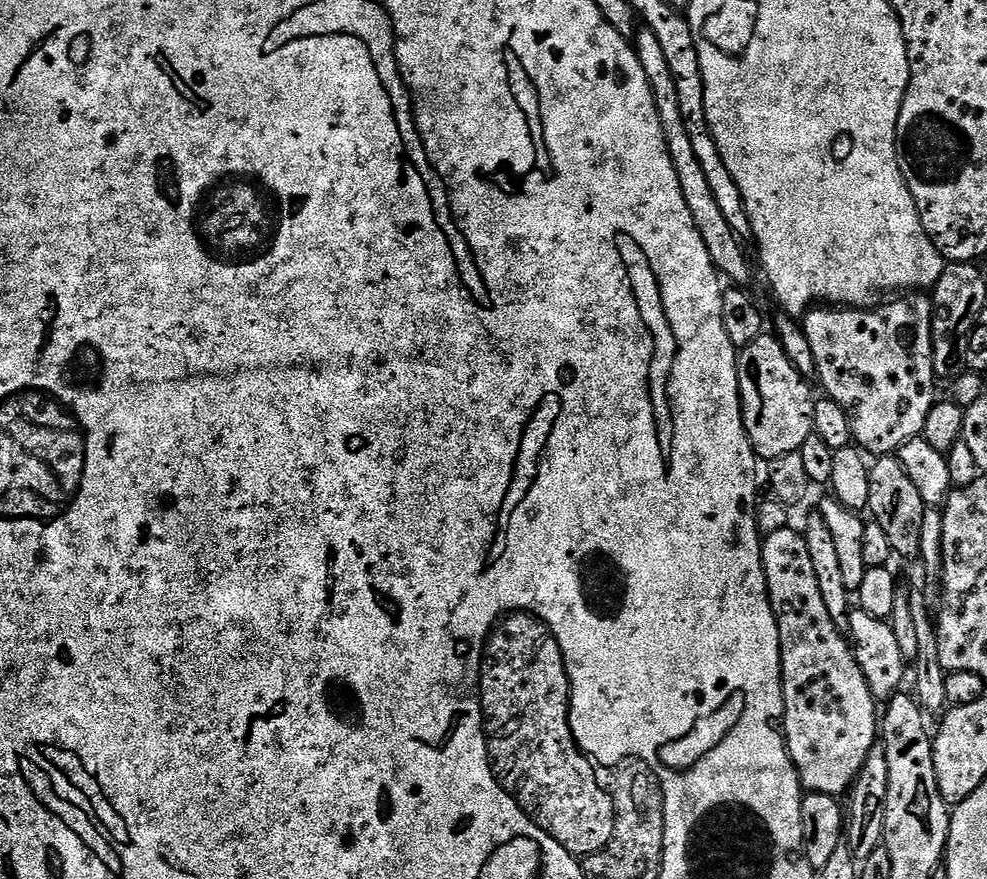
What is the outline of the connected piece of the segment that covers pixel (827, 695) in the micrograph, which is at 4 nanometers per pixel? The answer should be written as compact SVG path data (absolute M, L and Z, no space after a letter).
M776 528L772 533L765 535L762 540L764 553L764 573L768 583L768 597L776 615L776 625L780 631L780 665L782 666L782 682L784 683L784 719L782 731L784 741L788 744L788 753L792 759L796 773L800 775L800 783L808 792L817 792L827 796L843 797L860 777L862 766L870 754L870 750L878 743L878 701L873 696L866 678L856 661L853 645L846 639L845 633L836 627L830 618L830 610L826 610L826 602L822 602L822 590L818 590L818 578L814 575L814 562L810 562L810 550L806 550L806 542L799 531L792 528Z

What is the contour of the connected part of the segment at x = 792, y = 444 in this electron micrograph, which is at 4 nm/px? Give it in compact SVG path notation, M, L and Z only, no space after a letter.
M761 334L757 340L739 349L736 365L744 429L757 457L771 462L791 452L799 452L802 442L814 434L812 423L816 400L809 381L795 368L786 350L772 334Z

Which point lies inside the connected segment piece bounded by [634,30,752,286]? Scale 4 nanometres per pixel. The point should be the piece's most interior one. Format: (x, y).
(726, 248)

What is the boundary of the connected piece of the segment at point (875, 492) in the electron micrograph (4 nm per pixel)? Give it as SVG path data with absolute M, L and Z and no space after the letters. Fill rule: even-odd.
M895 455L879 457L875 463L868 469L870 498L867 511L872 512L871 519L875 524L886 530L886 538L890 538L890 546L897 557L919 557L922 546L922 520L926 509L922 494L918 494L918 486L914 486L910 474Z

